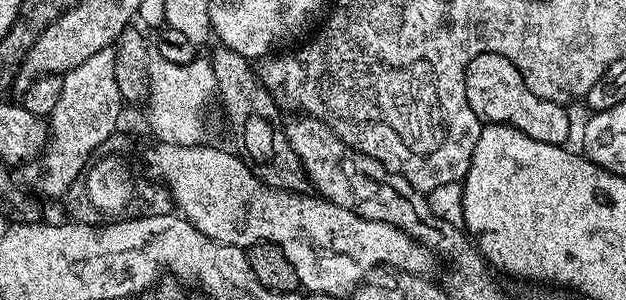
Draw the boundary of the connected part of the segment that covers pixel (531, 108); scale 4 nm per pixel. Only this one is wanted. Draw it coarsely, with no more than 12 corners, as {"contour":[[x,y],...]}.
{"contour":[[499,52],[468,62],[464,94],[486,124],[565,145],[570,116],[528,90]]}

